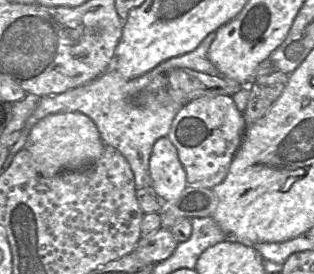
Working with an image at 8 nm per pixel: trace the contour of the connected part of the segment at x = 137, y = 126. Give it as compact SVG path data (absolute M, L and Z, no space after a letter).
M216 32L209 33L200 45L193 51L172 57L160 63L149 72L134 79L124 78L117 70L111 68L100 77L67 90L57 95L43 96L32 115L27 119L22 132L31 131L32 127L44 117L62 112L79 112L93 120L105 145L115 147L128 161L134 174L136 188L143 188L144 177L149 173L149 161L155 142L161 137L167 137L174 117L182 108L166 91L166 75L172 69L189 68L211 76L219 74L208 58L209 48L216 37Z

